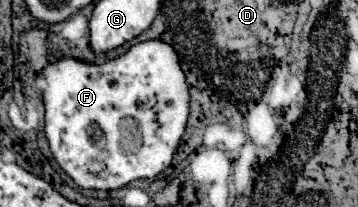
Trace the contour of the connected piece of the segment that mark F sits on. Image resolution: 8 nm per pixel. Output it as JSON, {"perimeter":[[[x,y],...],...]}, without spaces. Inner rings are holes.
{"perimeter":[[[145,40],[133,44],[123,56],[105,64],[89,64],[85,60],[65,56],[47,64],[37,72],[47,82],[43,90],[45,104],[45,136],[57,164],[87,190],[117,190],[137,178],[155,178],[173,160],[189,118],[189,84],[181,70],[181,58],[173,46],[163,40]]]}

